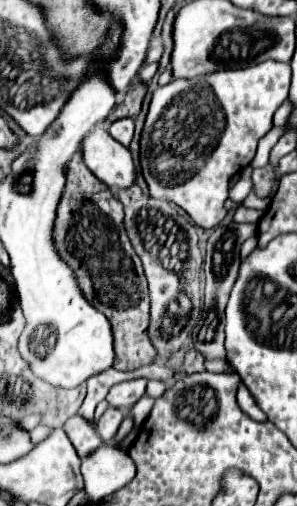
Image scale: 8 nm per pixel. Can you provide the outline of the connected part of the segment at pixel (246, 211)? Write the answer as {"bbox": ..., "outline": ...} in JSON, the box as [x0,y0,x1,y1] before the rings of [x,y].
{"bbox":[233,205,264,223],"outline":[[[240,205],[234,216],[233,222],[236,223],[258,223],[260,218],[264,215],[263,211],[246,208],[243,205]]]}

